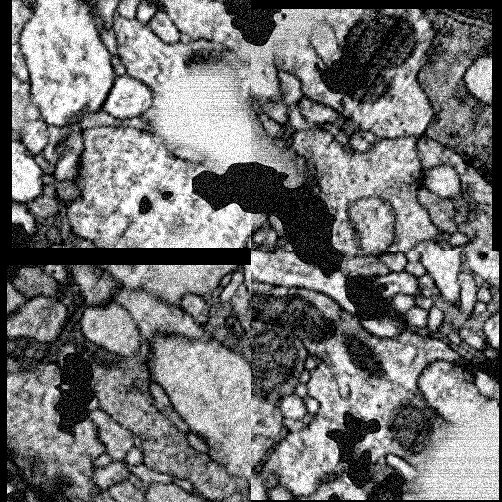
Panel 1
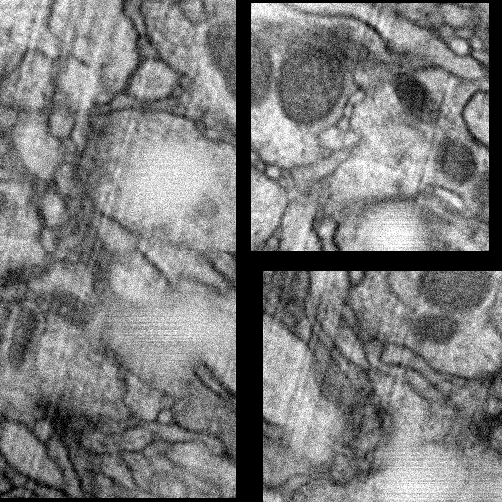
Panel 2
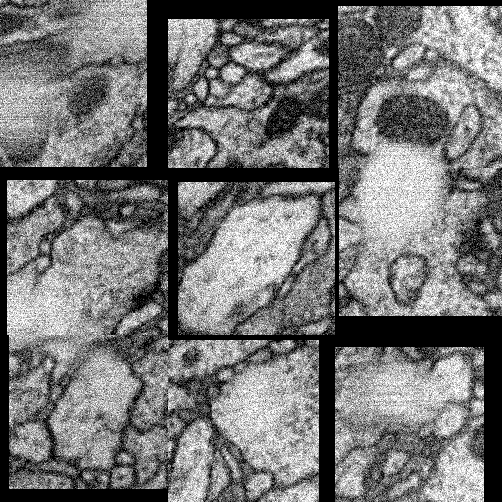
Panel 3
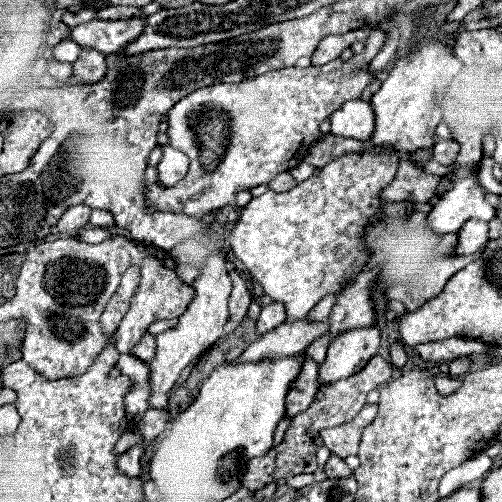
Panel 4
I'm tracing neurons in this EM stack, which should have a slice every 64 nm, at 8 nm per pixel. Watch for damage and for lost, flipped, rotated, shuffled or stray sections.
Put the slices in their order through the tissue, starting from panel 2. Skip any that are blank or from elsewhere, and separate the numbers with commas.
2, 1, 3, 4

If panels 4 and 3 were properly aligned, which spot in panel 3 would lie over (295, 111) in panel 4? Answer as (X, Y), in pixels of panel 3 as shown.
(106, 110)

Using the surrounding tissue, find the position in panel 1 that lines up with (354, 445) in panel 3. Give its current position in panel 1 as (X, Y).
(108, 241)

